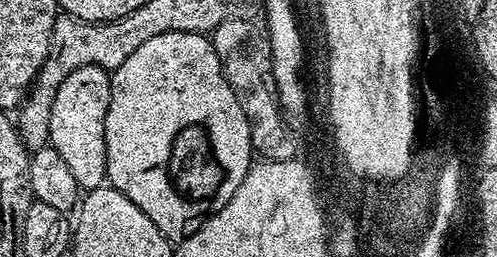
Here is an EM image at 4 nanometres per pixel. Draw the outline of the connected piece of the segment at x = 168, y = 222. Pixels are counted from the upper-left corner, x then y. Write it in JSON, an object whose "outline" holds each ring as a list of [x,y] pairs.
{"outline":[[[172,31],[151,37],[151,41],[139,45],[139,49],[112,72],[109,84],[111,101],[105,118],[108,186],[123,193],[127,201],[139,205],[139,209],[155,221],[155,229],[159,229],[165,239],[180,241],[185,238],[192,219],[201,221],[223,209],[235,189],[239,189],[239,181],[249,172],[255,159],[249,121],[225,79],[212,42],[195,31]]]}

